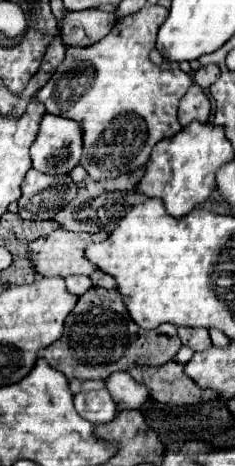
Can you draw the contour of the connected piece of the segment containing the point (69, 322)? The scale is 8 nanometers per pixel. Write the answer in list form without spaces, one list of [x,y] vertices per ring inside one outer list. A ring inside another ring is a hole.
[[[91,287],[87,293],[83,293],[71,311],[71,315],[65,319],[65,333],[59,341],[55,341],[51,347],[45,347],[39,351],[39,357],[47,359],[51,367],[59,369],[61,373],[67,375],[67,379],[105,379],[111,373],[117,371],[127,371],[135,365],[163,365],[171,361],[177,351],[181,349],[181,339],[177,335],[177,327],[171,323],[163,323],[157,329],[143,329],[139,327],[123,301],[123,295],[117,289],[103,289],[103,287]]]

